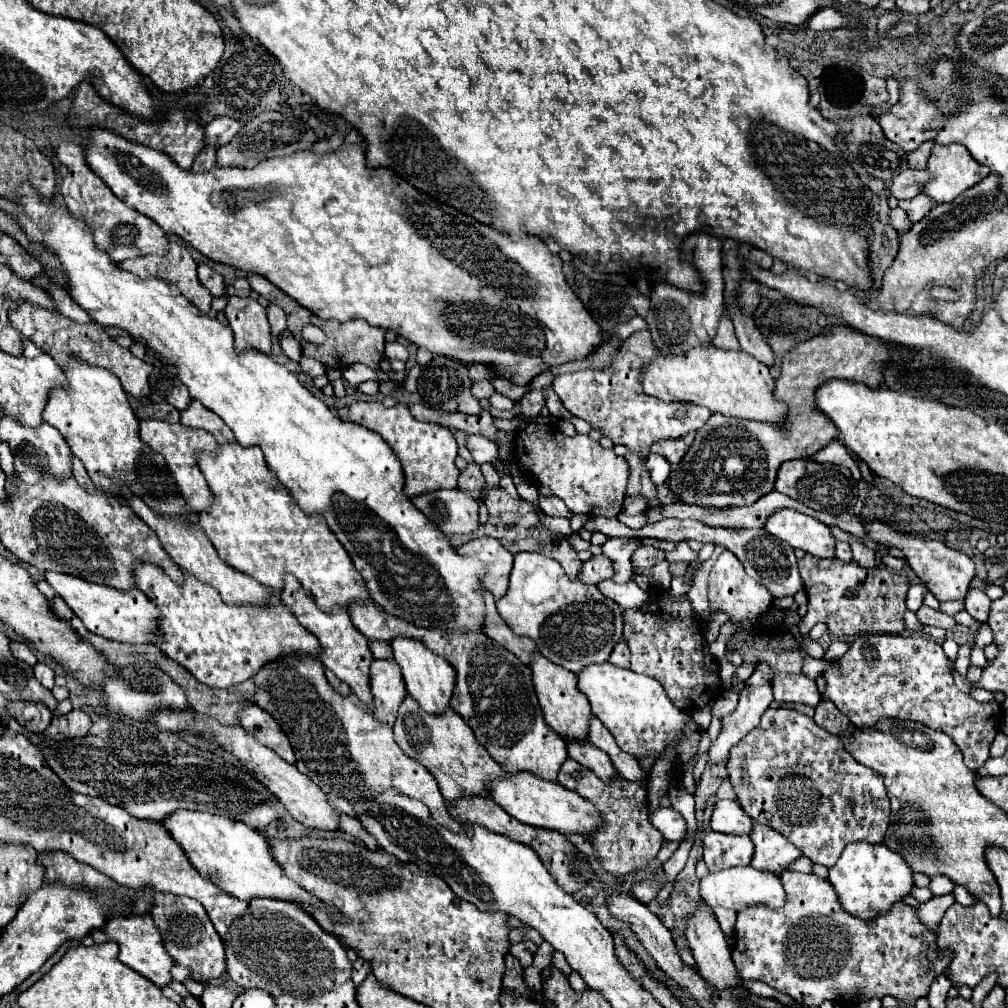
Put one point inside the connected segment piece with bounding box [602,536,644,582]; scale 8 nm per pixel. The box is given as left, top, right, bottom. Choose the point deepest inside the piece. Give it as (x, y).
(619, 550)

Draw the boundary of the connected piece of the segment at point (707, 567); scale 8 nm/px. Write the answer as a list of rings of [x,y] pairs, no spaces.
[[[717,545],[713,554],[708,560],[703,562],[696,573],[696,578],[687,593],[689,601],[693,606],[696,616],[701,620],[706,620],[710,616],[708,600],[708,576],[717,560],[718,556],[725,550],[721,545]]]

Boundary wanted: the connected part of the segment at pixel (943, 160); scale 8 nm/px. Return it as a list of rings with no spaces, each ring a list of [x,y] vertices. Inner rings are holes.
[[[934,144],[926,170],[932,178],[924,184],[924,194],[936,204],[952,202],[958,194],[972,188],[972,184],[978,184],[990,174],[990,170],[980,166],[962,144]]]

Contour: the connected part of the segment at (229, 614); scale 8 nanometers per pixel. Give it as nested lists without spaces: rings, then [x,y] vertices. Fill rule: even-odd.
[[[150,562],[134,566],[134,582],[160,610],[158,640],[154,644],[206,686],[226,688],[240,684],[278,656],[294,652],[316,656],[320,650],[316,636],[308,634],[288,606],[280,602],[278,590],[272,592],[272,598],[264,606],[232,606],[224,604],[220,592],[196,576],[184,574],[184,584],[176,584]]]

